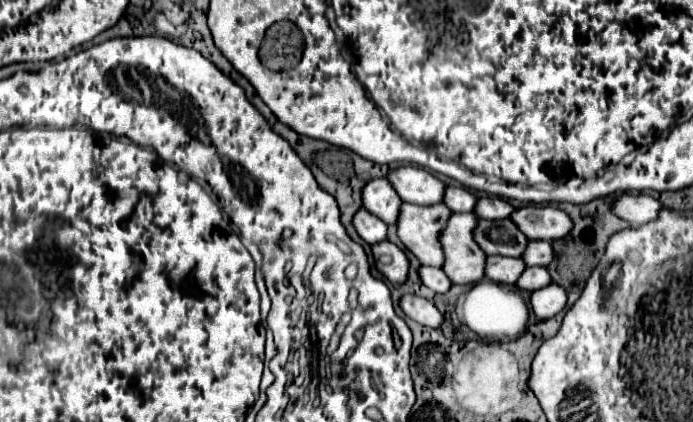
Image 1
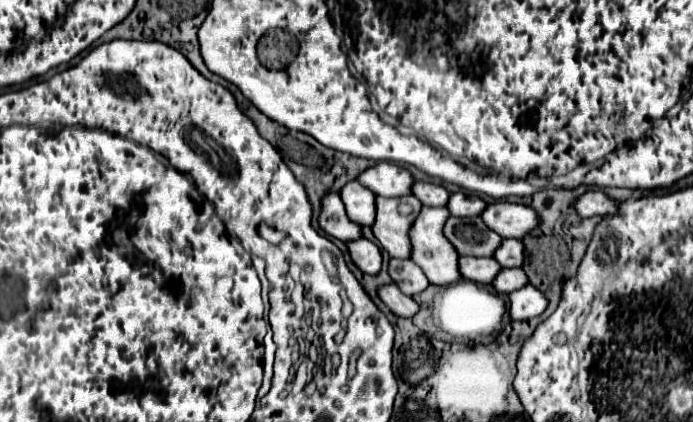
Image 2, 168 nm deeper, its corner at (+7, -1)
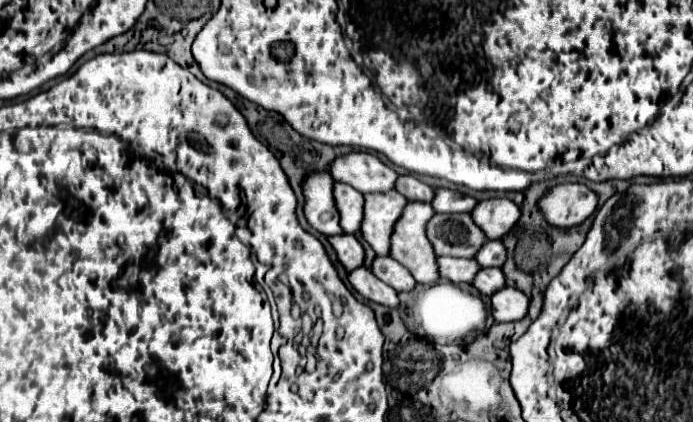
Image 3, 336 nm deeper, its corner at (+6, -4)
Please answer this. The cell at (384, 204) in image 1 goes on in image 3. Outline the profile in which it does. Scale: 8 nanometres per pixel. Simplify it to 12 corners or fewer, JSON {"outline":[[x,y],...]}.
{"outline":[[334,184],[340,226],[362,228],[364,196],[348,184]]}

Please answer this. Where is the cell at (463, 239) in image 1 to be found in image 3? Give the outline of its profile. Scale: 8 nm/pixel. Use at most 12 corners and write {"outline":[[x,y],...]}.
{"outline":[[412,204],[392,232],[392,258],[418,284],[440,280],[426,236],[432,204]]}

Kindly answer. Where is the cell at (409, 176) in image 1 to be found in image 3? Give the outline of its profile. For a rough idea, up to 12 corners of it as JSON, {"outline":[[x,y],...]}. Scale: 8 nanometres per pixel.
{"outline":[[366,152],[332,164],[330,174],[362,194],[390,192],[398,174]]}

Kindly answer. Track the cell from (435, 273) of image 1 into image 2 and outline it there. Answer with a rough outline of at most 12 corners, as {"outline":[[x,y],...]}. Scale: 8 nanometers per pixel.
{"outline":[[391,259],[387,271],[409,297],[429,285],[411,259]]}

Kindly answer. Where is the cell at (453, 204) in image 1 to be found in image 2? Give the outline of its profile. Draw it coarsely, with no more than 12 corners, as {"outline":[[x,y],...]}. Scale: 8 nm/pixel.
{"outline":[[415,181],[411,193],[423,205],[445,207],[449,191],[443,185]]}

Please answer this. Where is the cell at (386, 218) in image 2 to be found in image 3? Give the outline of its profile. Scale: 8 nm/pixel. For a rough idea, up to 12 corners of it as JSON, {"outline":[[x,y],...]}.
{"outline":[[396,190],[366,194],[362,236],[388,256],[408,200]]}

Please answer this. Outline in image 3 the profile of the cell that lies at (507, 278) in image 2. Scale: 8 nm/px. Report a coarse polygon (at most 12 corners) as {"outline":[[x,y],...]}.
{"outline":[[482,268],[472,284],[492,296],[506,288],[502,268]]}

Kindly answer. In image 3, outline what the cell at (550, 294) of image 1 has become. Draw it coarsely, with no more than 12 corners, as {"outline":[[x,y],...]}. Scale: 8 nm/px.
{"outline":[[518,288],[492,296],[496,322],[516,322],[528,314],[530,298]]}

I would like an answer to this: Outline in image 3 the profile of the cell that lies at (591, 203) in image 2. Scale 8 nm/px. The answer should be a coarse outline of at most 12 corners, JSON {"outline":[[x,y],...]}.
{"outline":[[560,184],[540,200],[550,224],[570,228],[594,214],[598,194]]}

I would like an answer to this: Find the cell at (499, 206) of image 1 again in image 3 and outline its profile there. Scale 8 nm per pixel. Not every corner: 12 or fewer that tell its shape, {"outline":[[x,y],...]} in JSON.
{"outline":[[448,188],[436,190],[436,212],[472,212],[478,200]]}

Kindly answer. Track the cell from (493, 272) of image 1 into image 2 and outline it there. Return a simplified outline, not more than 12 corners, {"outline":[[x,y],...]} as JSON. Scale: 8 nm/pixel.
{"outline":[[459,257],[463,279],[489,285],[501,265],[493,257]]}

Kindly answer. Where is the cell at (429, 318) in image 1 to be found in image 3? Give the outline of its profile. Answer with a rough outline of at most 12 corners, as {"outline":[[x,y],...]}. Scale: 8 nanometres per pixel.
{"outline":[[358,268],[350,284],[376,304],[398,308],[398,292],[368,268]]}

